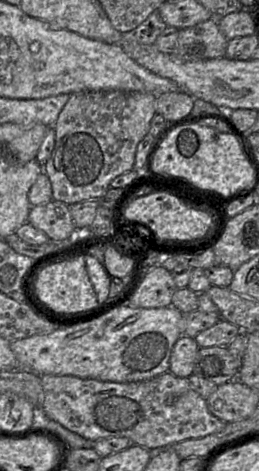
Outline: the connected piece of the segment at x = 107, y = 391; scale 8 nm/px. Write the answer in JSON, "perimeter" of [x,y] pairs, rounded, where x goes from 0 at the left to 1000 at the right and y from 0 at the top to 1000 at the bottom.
{"perimeter":[[[656,788],[568,807],[486,813],[189,794],[158,796],[158,809],[170,828],[158,885],[216,894],[359,938],[413,928],[490,928],[517,945],[571,955],[645,951],[726,932],[826,921],[876,900],[811,875],[799,849],[745,826],[726,803],[695,803]]]}

